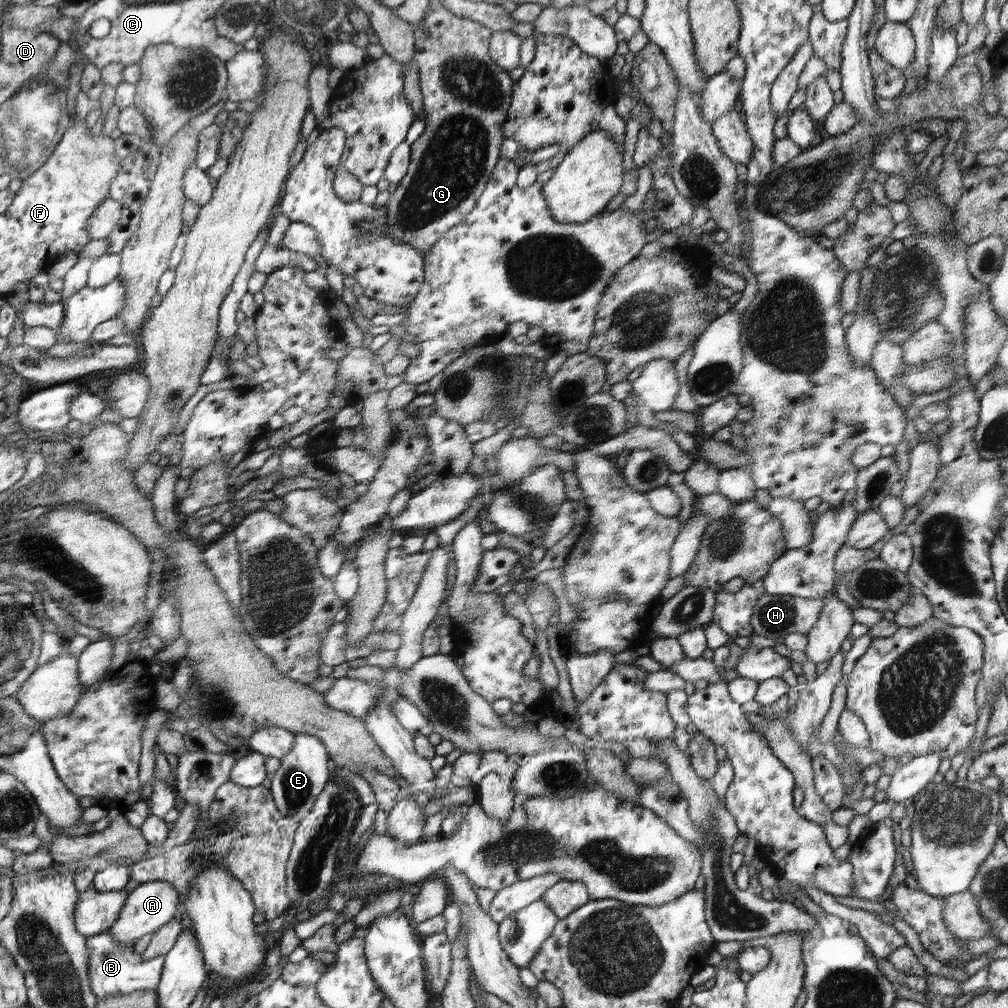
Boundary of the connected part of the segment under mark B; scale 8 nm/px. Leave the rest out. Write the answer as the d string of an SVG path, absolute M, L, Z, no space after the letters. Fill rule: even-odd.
M108 933L87 938L88 976L90 976L91 989L98 998L120 997L144 990L156 991L162 978L164 956L143 960L141 954L134 952L134 945L118 944Z

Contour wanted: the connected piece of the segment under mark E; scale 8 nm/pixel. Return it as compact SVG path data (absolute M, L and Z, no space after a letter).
M294 733L294 744L290 752L281 758L281 765L274 773L269 788L274 795L275 805L282 814L286 814L288 818L302 820L312 810L316 798L330 780L328 760L327 748L320 739L312 735Z

